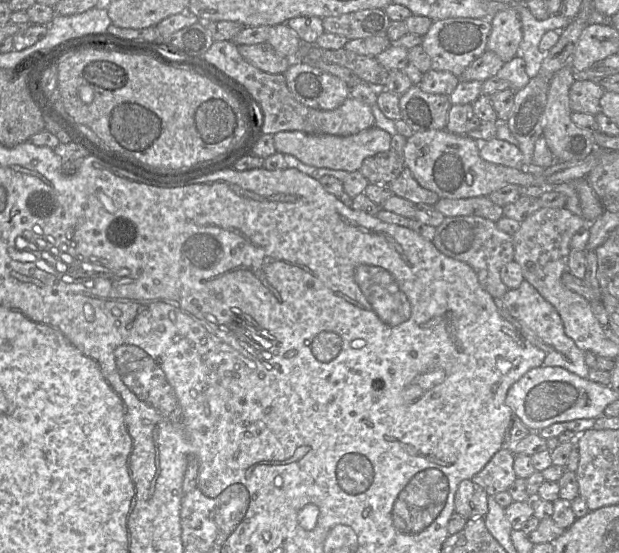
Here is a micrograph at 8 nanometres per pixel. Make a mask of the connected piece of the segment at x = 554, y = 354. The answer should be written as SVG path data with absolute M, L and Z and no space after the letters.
M523 280L516 289L508 291L494 302L500 315L512 323L533 345L545 353L541 366L562 367L578 375L588 378L590 368L585 363L584 351L564 332L562 319L554 306L546 301L527 280Z

